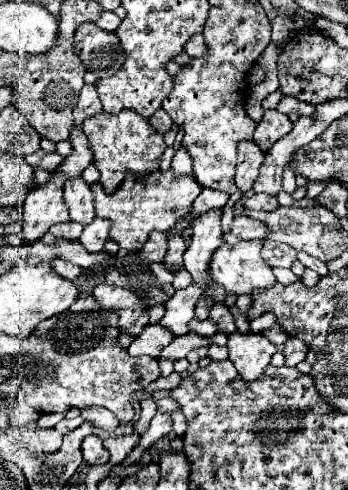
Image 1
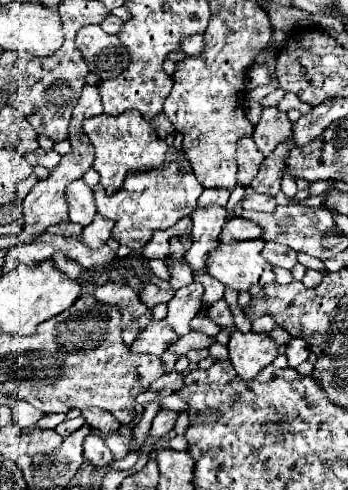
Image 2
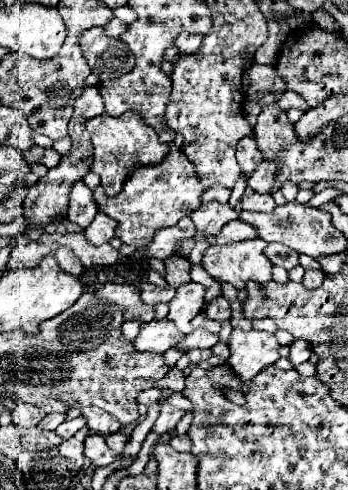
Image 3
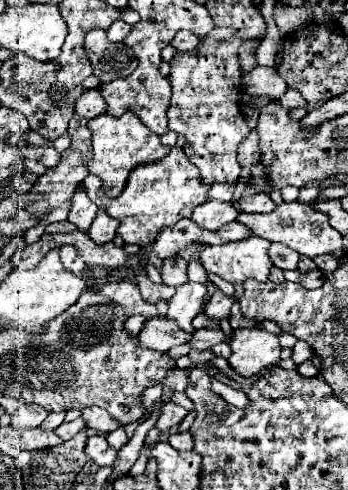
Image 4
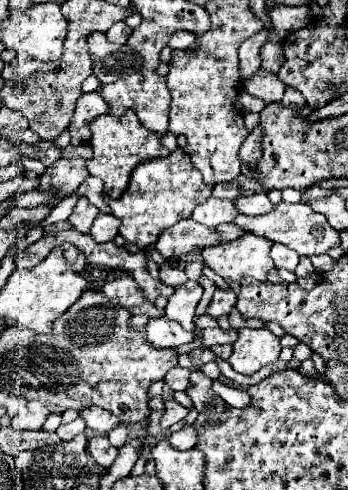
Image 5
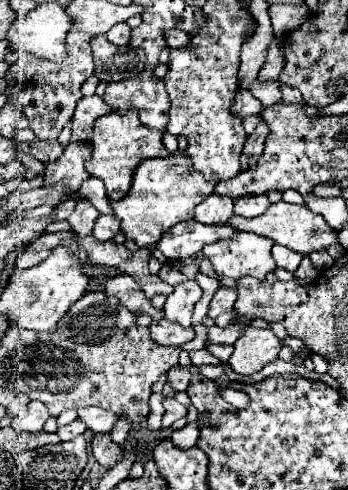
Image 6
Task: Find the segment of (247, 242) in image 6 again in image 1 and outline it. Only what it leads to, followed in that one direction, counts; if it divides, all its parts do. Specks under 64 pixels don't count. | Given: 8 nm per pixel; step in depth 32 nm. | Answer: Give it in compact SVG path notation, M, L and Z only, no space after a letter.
M238 242L234 246L222 244L212 256L212 280L224 286L226 294L242 296L254 290L272 288L276 278L272 268L260 256L262 242Z

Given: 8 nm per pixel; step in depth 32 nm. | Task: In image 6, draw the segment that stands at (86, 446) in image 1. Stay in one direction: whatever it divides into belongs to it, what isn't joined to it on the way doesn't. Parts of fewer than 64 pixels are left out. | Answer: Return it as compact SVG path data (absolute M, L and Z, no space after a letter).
M96 434L92 438L90 446L92 446L92 454L94 454L96 462L104 468L112 468L114 462L122 454L122 448L110 440L110 434Z

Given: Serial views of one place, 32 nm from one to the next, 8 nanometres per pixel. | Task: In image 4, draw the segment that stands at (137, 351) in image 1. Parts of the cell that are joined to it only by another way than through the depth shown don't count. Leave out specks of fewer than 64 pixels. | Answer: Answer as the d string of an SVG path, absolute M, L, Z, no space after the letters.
M152 318L144 324L140 336L138 336L138 344L140 348L150 348L156 352L166 352L174 346L184 344L184 340L188 340L190 334L180 332L180 328L176 328L176 324L172 324L172 320L168 318Z

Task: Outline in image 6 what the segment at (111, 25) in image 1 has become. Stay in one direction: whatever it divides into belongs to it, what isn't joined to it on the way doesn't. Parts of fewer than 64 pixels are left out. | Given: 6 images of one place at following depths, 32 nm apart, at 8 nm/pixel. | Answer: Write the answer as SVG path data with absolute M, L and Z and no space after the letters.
M126 22L114 24L114 28L106 32L106 38L108 38L112 44L124 46L124 44L128 44L128 40L130 40L130 26L128 26Z

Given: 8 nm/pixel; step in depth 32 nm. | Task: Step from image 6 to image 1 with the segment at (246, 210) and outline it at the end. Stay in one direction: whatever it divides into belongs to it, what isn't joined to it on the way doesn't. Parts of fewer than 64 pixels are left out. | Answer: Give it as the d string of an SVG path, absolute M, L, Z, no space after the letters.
M250 194L244 198L244 208L248 210L276 210L278 198L276 196L260 196L260 194Z

